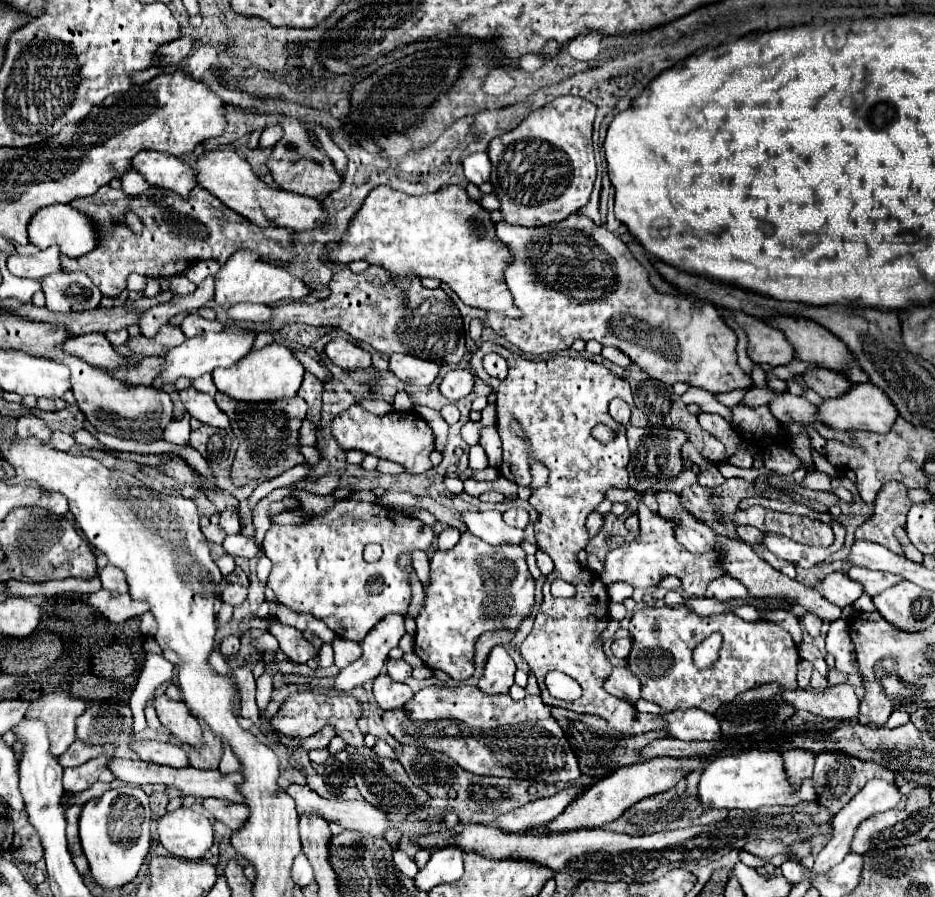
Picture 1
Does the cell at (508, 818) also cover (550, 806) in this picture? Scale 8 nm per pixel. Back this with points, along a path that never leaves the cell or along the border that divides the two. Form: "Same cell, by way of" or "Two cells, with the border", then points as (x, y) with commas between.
Same cell, by way of (530, 814)

